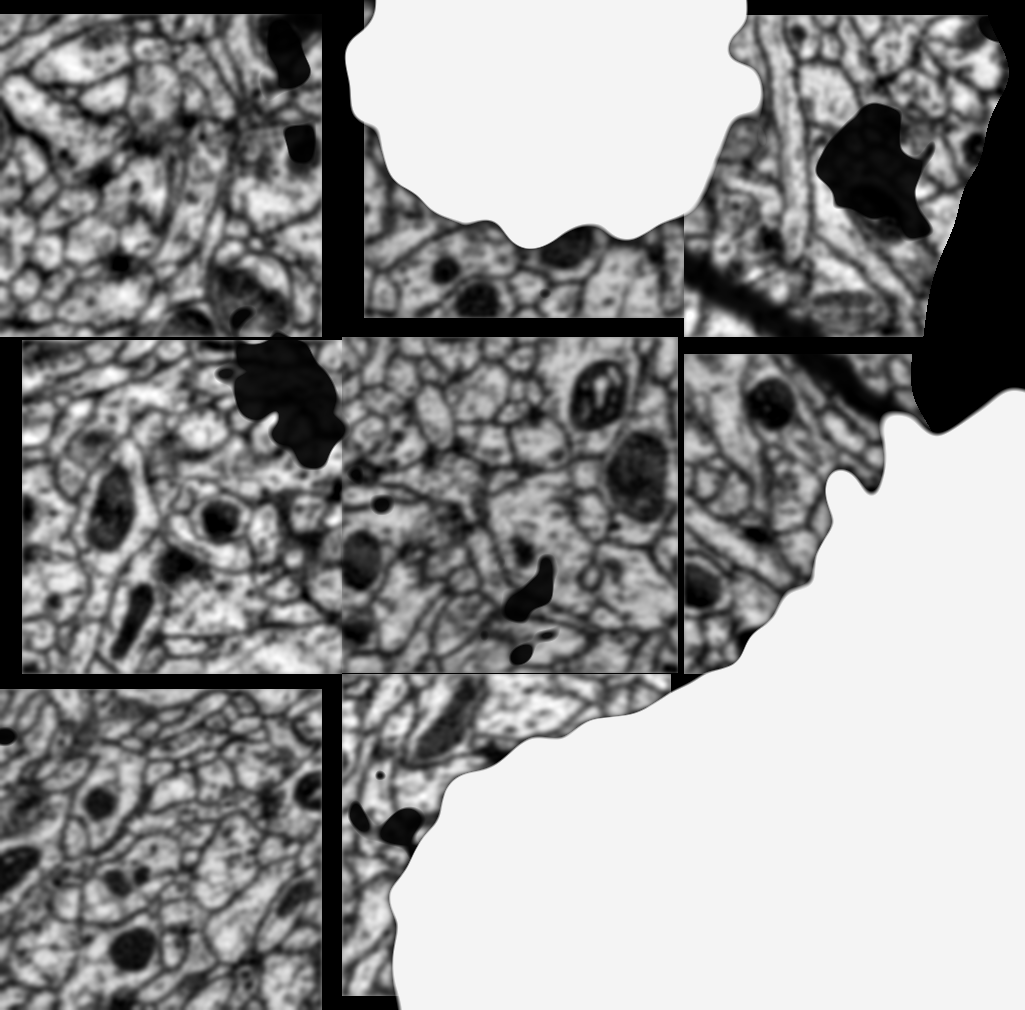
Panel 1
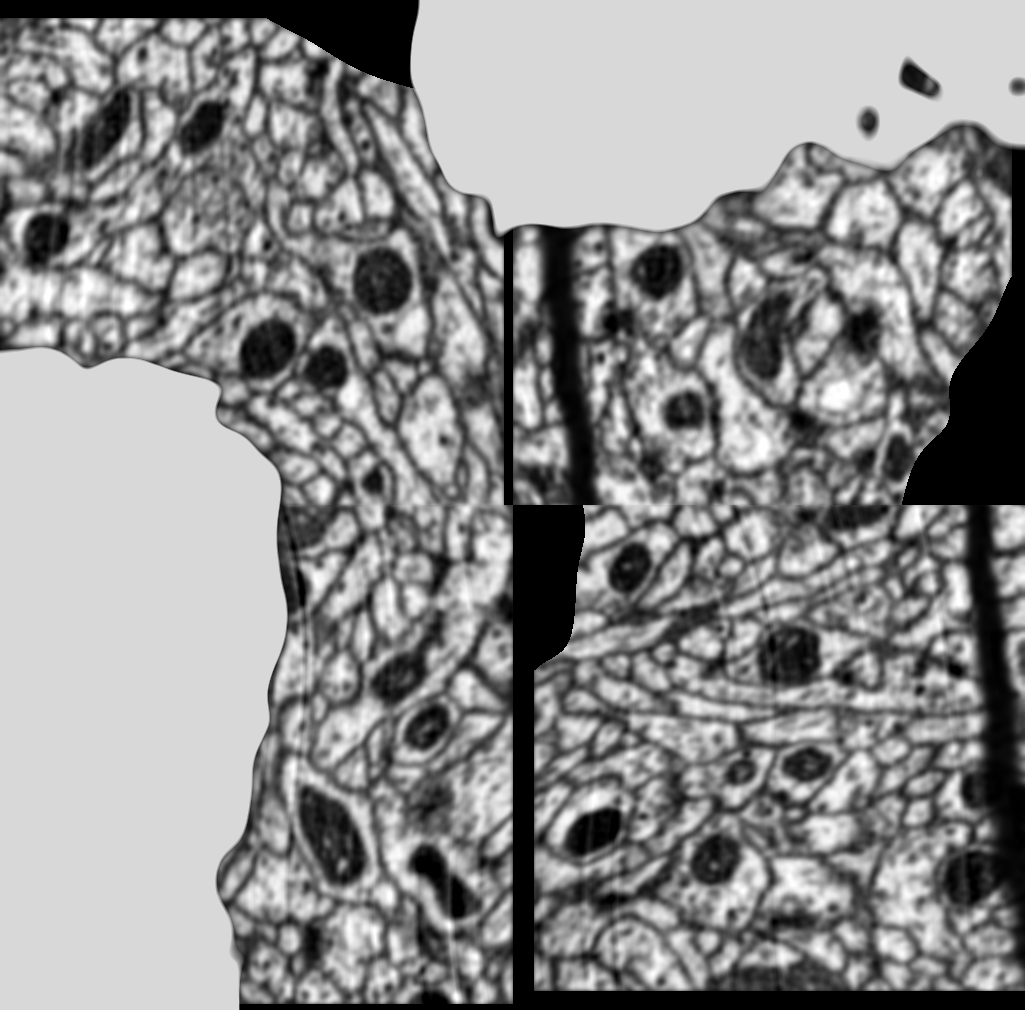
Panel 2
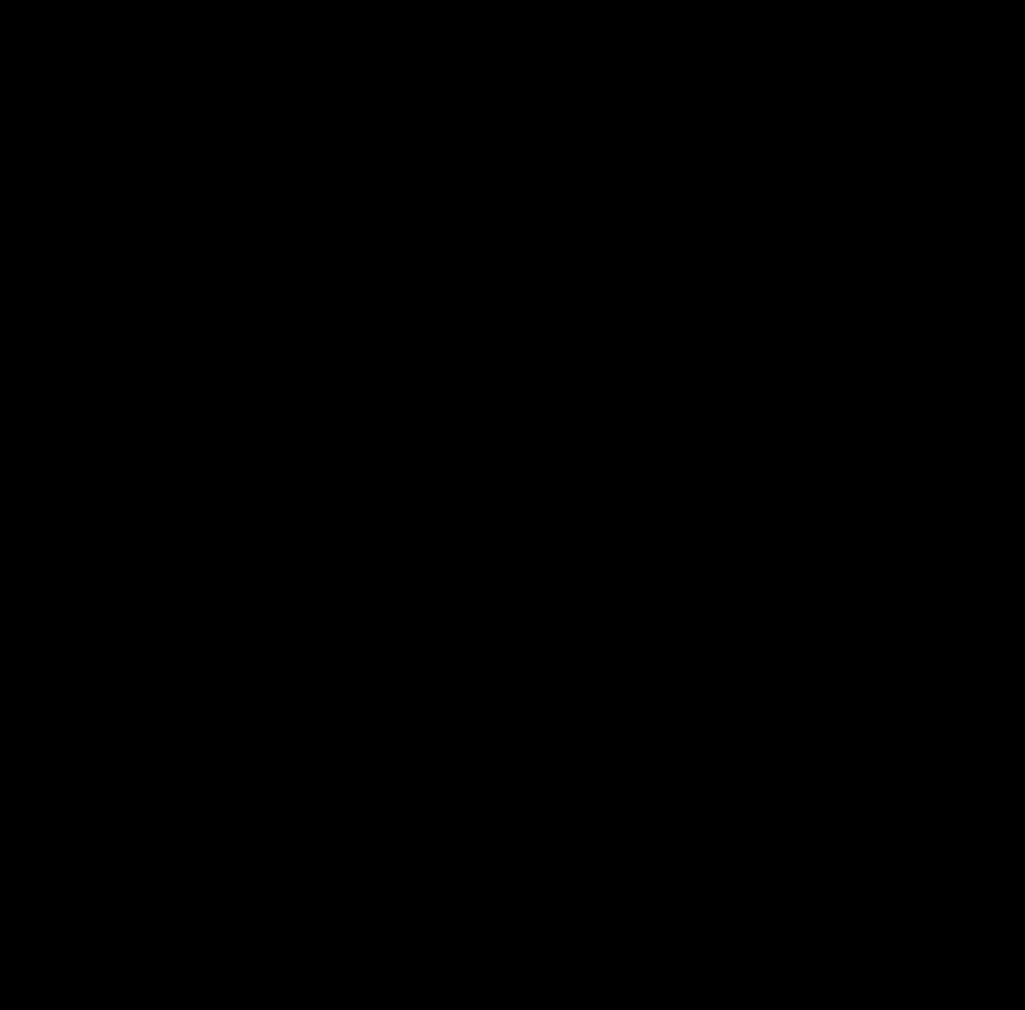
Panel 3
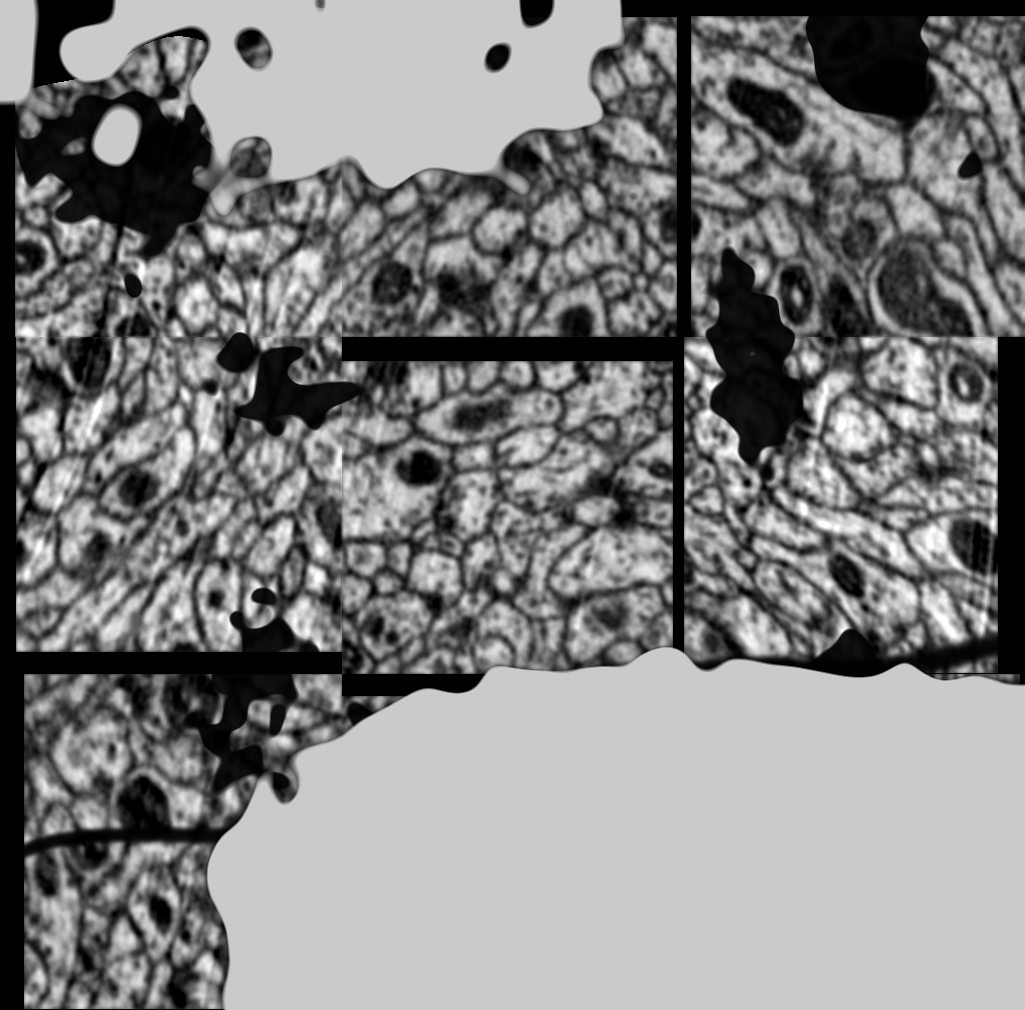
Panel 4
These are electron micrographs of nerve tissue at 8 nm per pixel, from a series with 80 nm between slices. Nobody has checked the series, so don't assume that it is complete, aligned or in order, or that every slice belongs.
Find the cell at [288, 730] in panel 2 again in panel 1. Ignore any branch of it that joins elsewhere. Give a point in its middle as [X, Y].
[150, 430]

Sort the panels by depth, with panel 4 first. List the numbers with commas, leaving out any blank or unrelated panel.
4, 1, 2

